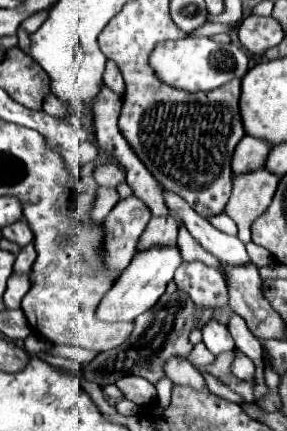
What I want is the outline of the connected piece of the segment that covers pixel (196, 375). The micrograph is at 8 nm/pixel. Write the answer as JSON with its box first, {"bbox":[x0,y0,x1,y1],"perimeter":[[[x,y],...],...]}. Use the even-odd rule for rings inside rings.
{"bbox":[165,359,207,390],"perimeter":[[[171,359],[165,365],[165,373],[175,385],[190,386],[197,390],[207,387],[203,375],[191,363],[187,363],[183,359]]]}

